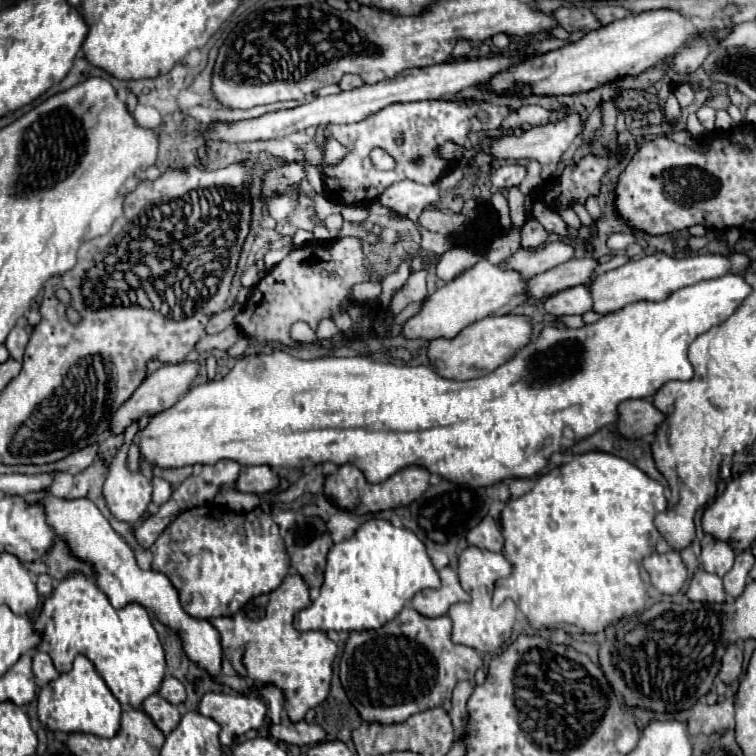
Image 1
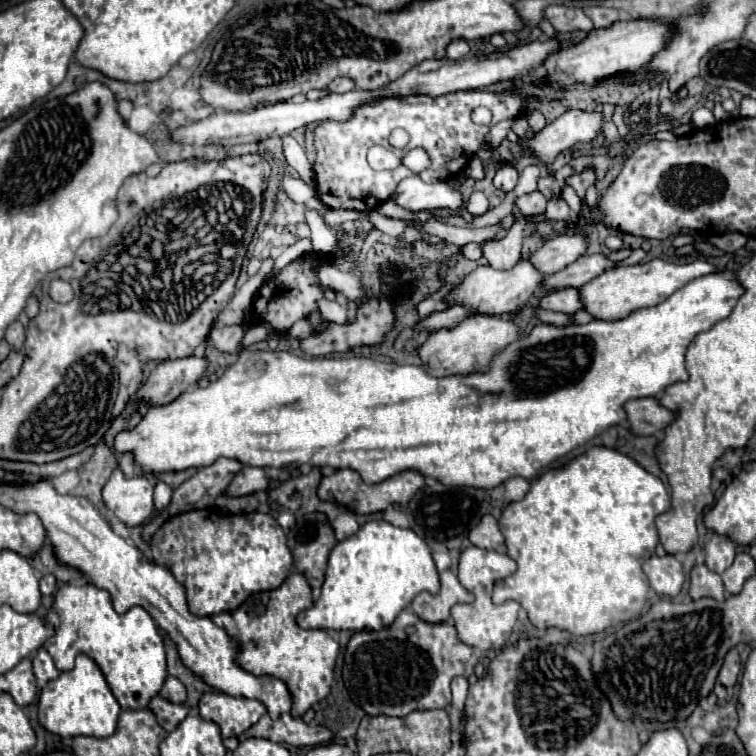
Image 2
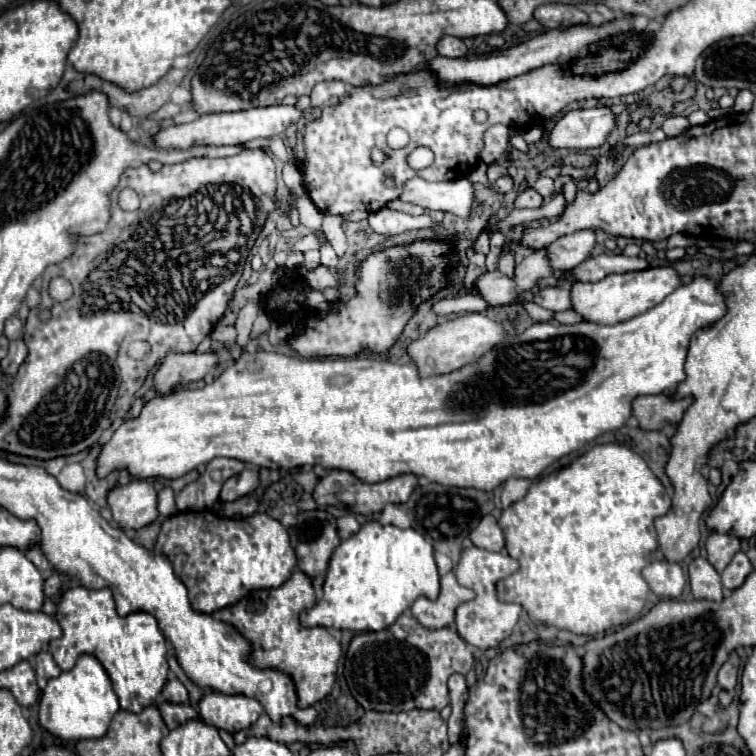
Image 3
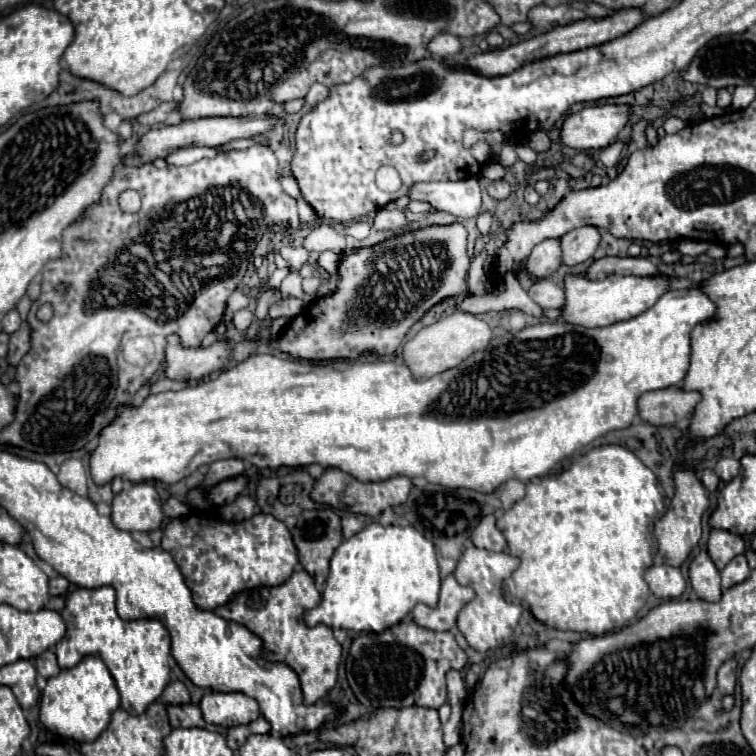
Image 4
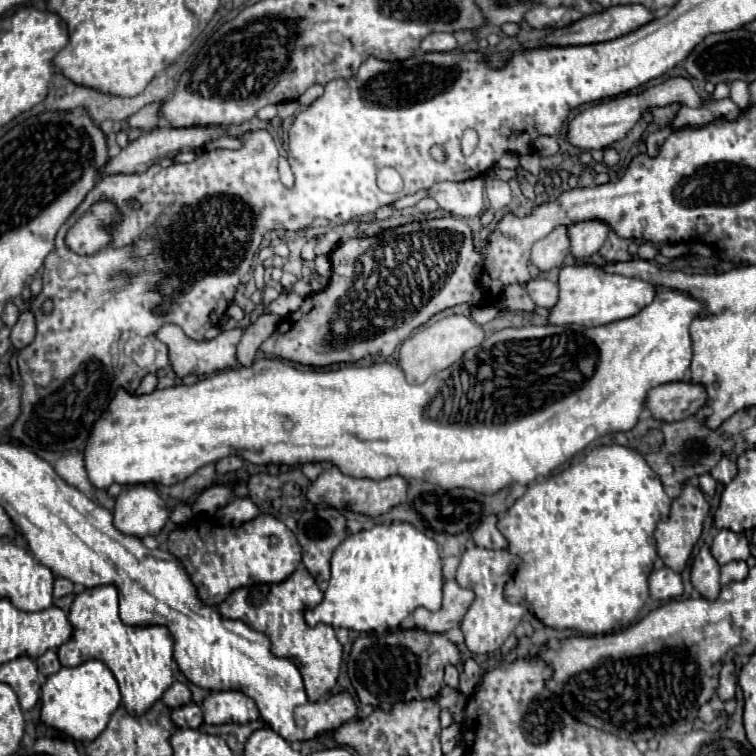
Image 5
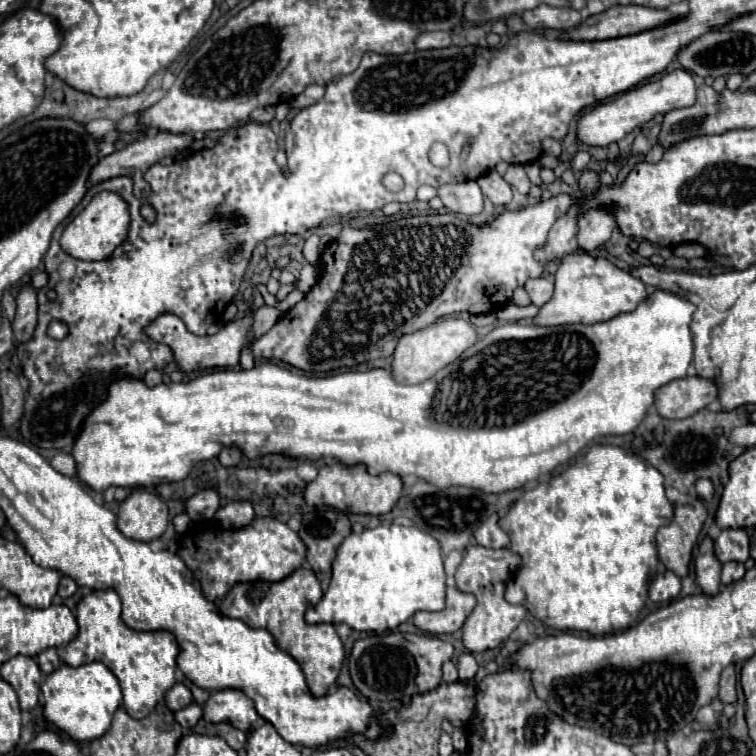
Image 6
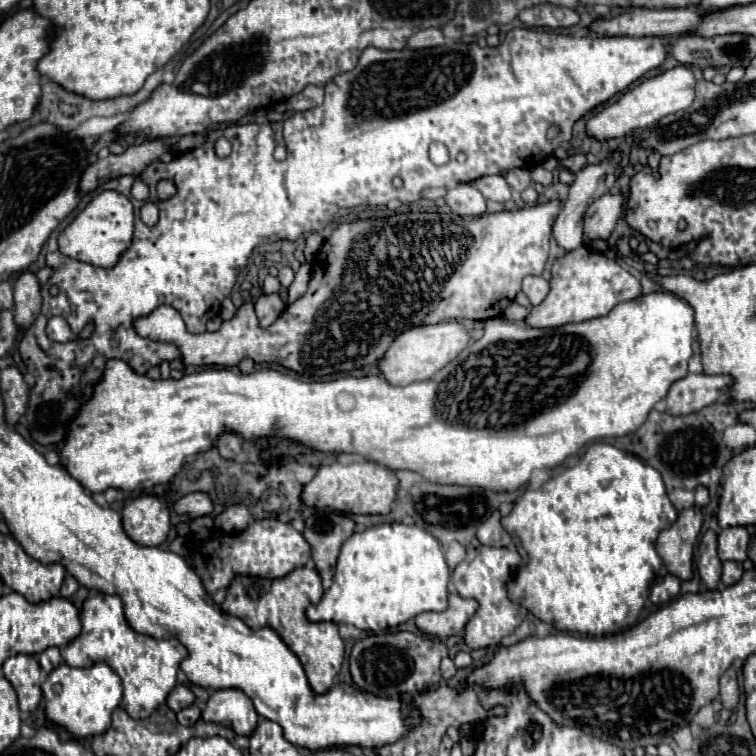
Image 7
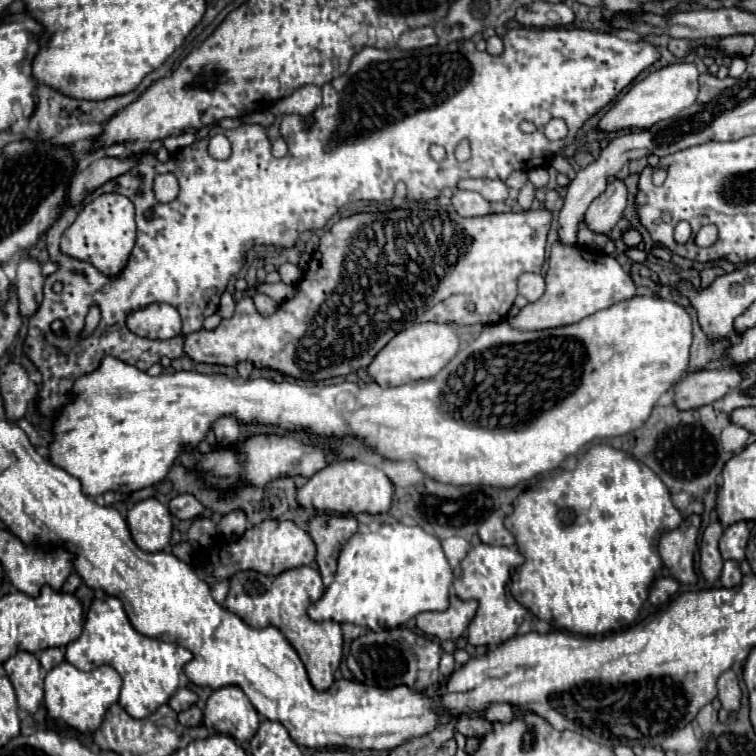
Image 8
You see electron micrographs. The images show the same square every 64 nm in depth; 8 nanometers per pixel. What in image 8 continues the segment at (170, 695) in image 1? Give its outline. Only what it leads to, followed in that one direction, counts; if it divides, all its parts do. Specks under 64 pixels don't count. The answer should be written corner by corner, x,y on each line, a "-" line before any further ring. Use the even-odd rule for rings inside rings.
178,688
176,694
168,700
168,704
172,706
172,710
184,712
184,710
188,710
190,706
194,706
196,700
198,700
198,696
196,696
192,690
188,690
188,688

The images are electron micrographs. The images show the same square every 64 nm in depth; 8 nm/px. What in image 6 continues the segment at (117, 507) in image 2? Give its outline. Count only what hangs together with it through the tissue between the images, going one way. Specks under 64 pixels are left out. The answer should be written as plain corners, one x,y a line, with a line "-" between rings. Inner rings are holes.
134,490
118,510
118,528
124,536
140,542
152,542
168,526
168,506
146,490

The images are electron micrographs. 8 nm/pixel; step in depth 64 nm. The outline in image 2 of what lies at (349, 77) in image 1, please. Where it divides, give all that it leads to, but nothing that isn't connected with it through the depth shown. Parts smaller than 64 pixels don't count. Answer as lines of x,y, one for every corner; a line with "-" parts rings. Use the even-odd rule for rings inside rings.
334,78
330,84
324,86
324,90
326,90
326,94
344,94
344,92
350,92
352,86
354,86
354,82
348,78

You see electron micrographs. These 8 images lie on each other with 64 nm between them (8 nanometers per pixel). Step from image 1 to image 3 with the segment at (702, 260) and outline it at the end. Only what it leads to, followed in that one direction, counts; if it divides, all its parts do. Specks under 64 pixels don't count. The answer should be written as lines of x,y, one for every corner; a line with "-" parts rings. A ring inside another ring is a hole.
660,266
660,268
640,270
640,272
612,274
594,284
574,282
570,290
570,300
572,300
572,310
578,312
584,318
584,322
618,324
660,304
660,300
664,300
664,296
668,296
672,290
676,290
678,284
680,284
680,278
676,270
672,270
670,266

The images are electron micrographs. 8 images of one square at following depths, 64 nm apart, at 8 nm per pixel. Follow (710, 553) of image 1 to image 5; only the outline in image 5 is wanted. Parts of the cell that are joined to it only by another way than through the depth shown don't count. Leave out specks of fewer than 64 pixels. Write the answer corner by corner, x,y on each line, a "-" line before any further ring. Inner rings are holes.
720,530
712,542
712,556
718,560
720,566
732,560
748,560
750,548
746,536
742,532

